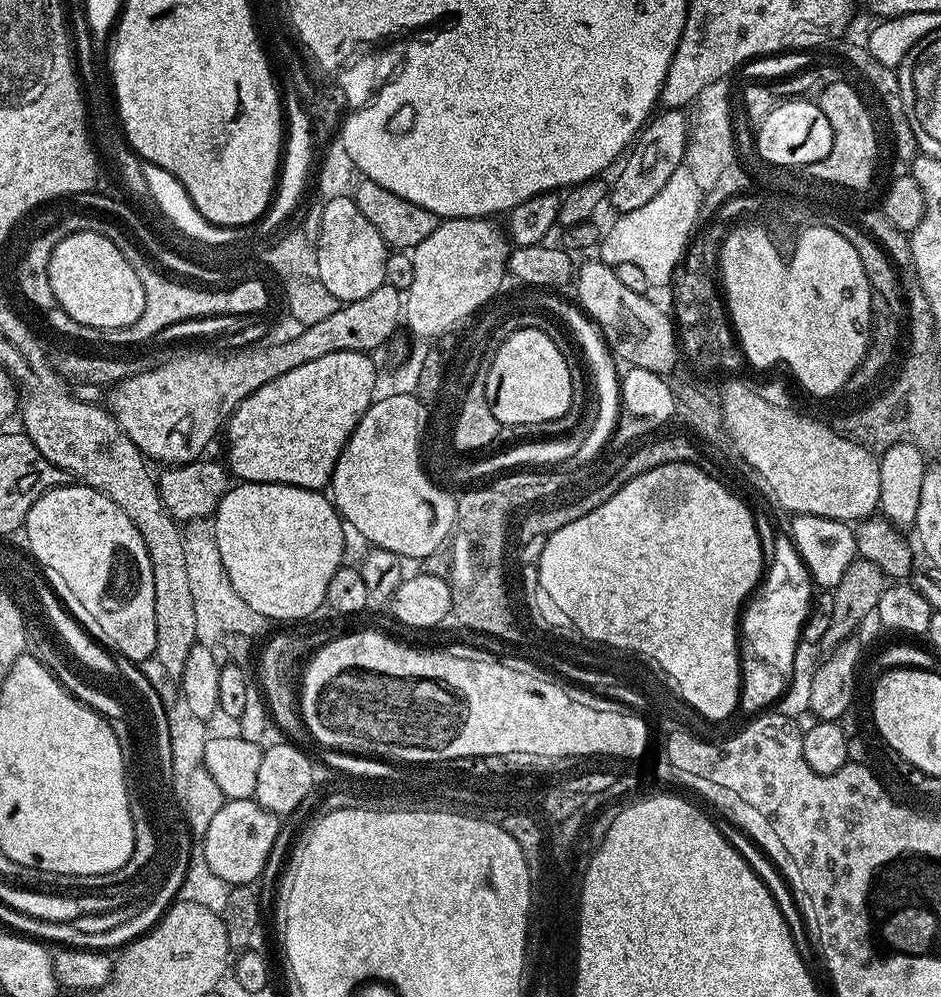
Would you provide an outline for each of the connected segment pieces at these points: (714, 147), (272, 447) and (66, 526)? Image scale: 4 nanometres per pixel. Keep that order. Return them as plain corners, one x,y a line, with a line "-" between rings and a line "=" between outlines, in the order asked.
725,79
710,83
698,94
698,98
689,104
686,110
688,136
684,166
694,175
694,182
698,183
702,192
710,189
725,167
730,166
736,158
730,104
727,101
730,88
727,84
=
335,352
334,354
325,354
322,358
314,358
314,362
306,362
306,366
298,366
298,370
290,370
290,374
282,374
274,378
274,382
266,382
254,394
247,396
243,402
228,417
226,433
228,432
228,460
227,467
231,475
240,482
251,482
254,484
289,484
299,488
315,488
324,490
329,487
332,472
336,469
338,458
346,446
346,442
352,436
352,431
358,426
362,414
373,402
376,382
377,364
373,357
366,352
=
72,482
69,488
49,487
30,506
28,516
22,525
22,532
28,535
28,548
31,559
42,569
44,579
51,585
53,591
60,599
60,603
67,609
69,615
81,625
81,627
104,648
111,650
133,662
141,662
151,657
156,651
155,644
155,608
154,608
154,570
151,569
150,554
147,553
146,543
142,534
135,528
134,522
123,513
115,502
111,501
105,493
97,489
88,488
81,482

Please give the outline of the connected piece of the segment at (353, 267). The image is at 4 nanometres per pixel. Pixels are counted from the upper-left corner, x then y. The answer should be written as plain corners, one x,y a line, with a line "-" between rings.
351,195
324,200
321,234
314,243
314,249
315,275
322,286
342,302
366,298
366,294
374,294
374,290
386,283
384,271
390,249
378,230
366,222

